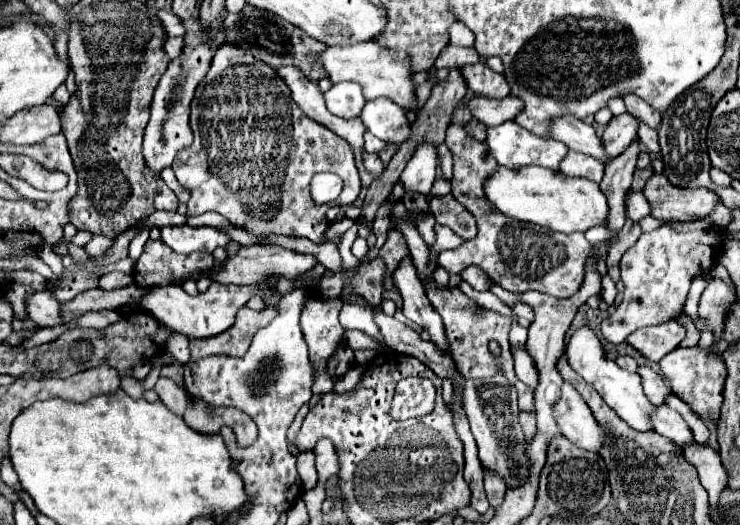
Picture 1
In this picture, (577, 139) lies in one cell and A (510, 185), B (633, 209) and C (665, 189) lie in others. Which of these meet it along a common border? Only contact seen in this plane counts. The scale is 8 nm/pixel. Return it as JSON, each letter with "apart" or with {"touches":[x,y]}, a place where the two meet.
{"A":"apart","B":"apart","C":"apart"}

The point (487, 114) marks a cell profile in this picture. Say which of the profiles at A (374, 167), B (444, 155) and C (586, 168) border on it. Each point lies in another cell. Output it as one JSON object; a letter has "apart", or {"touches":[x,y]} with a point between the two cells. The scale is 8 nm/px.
{"A":"apart","B":"apart","C":"apart"}

